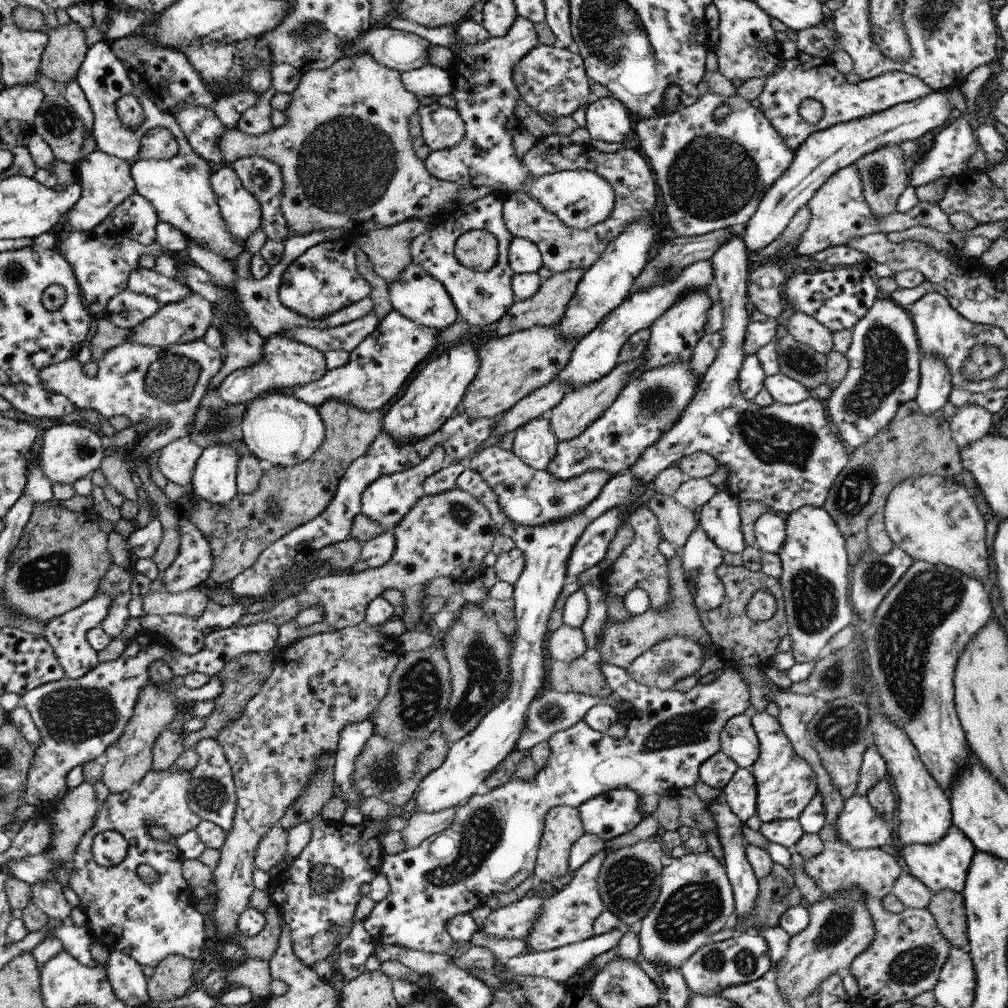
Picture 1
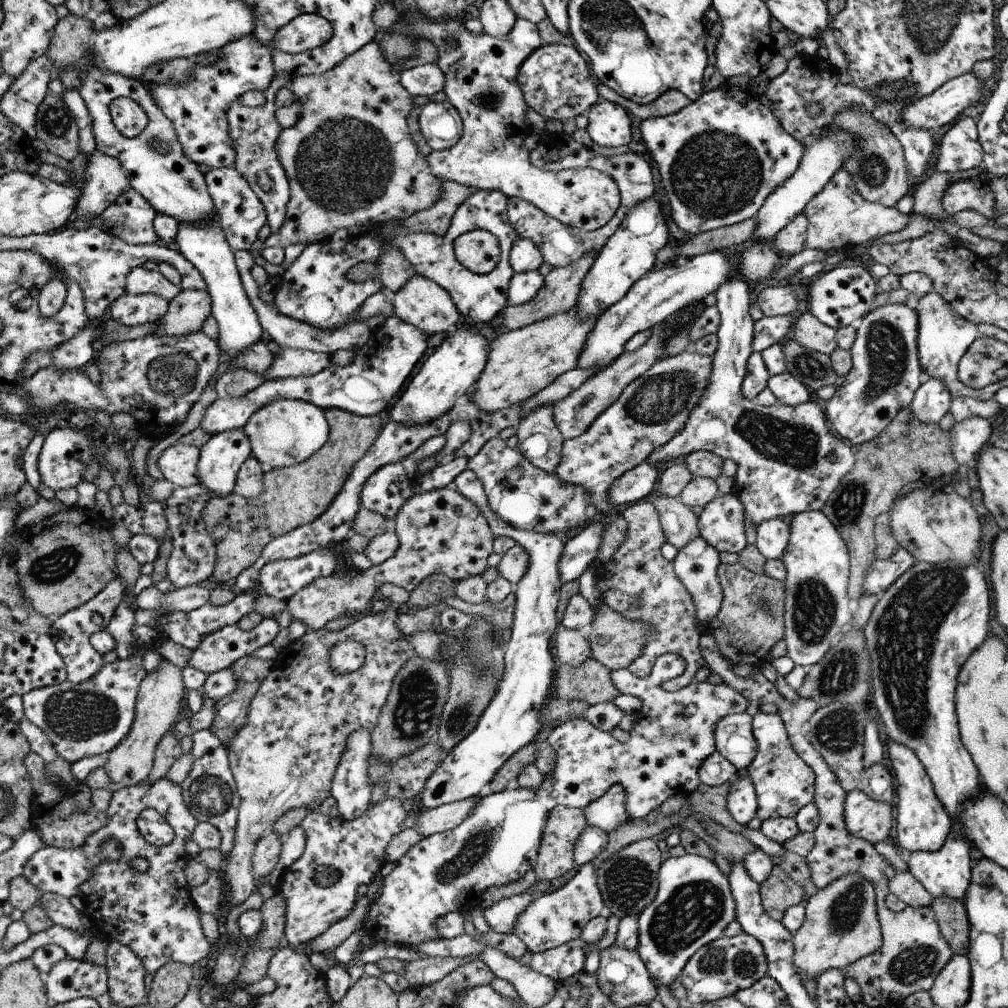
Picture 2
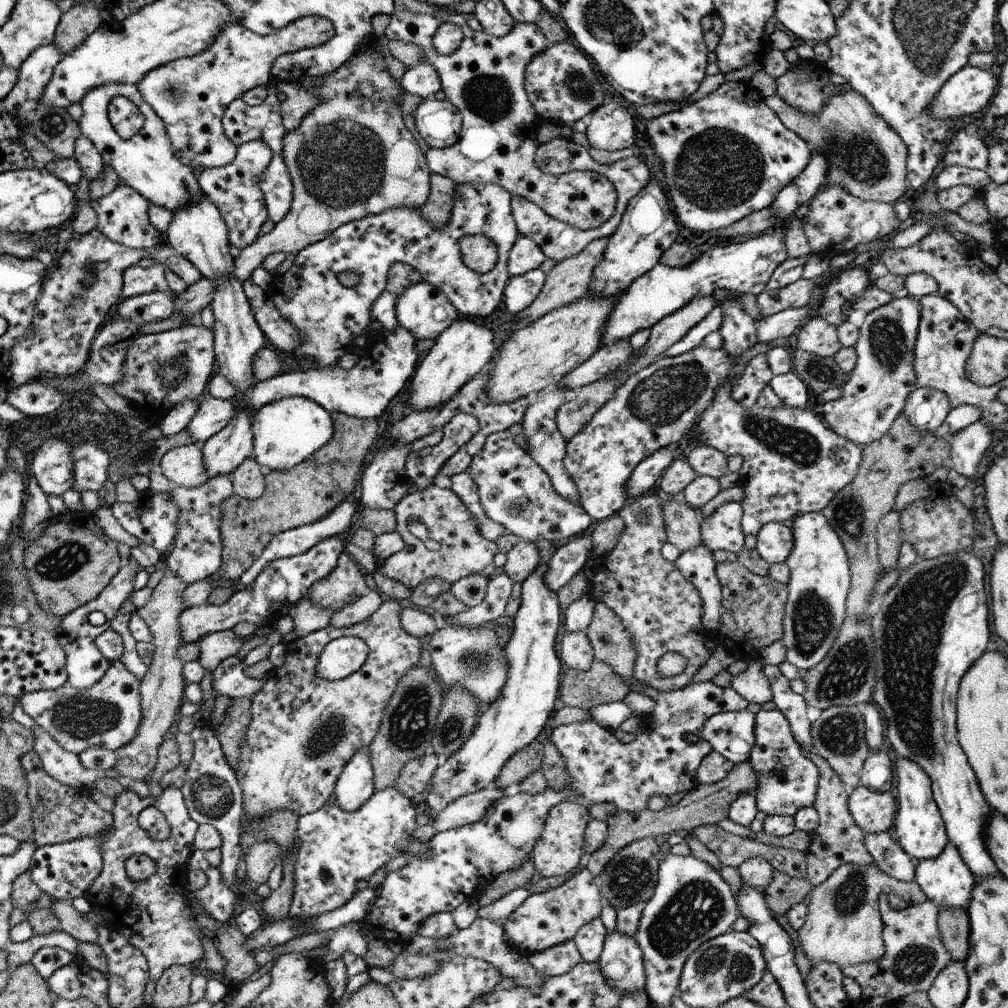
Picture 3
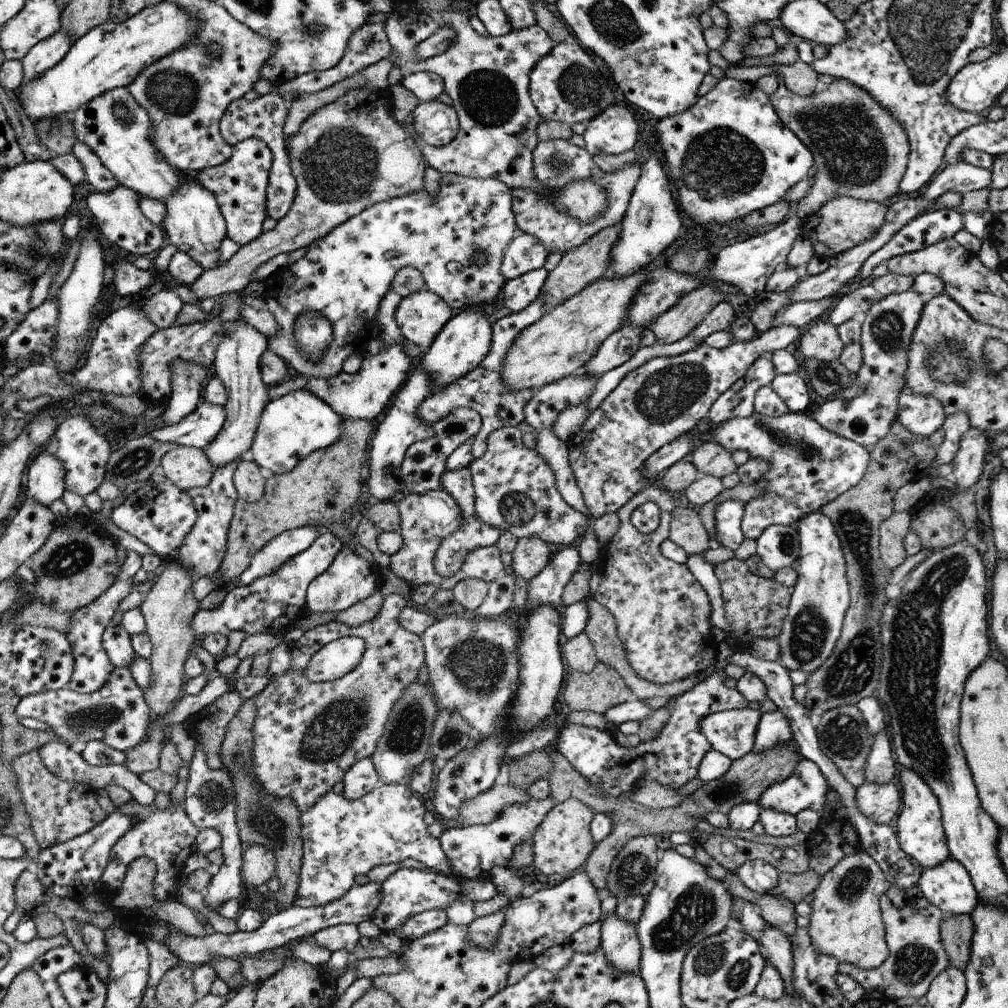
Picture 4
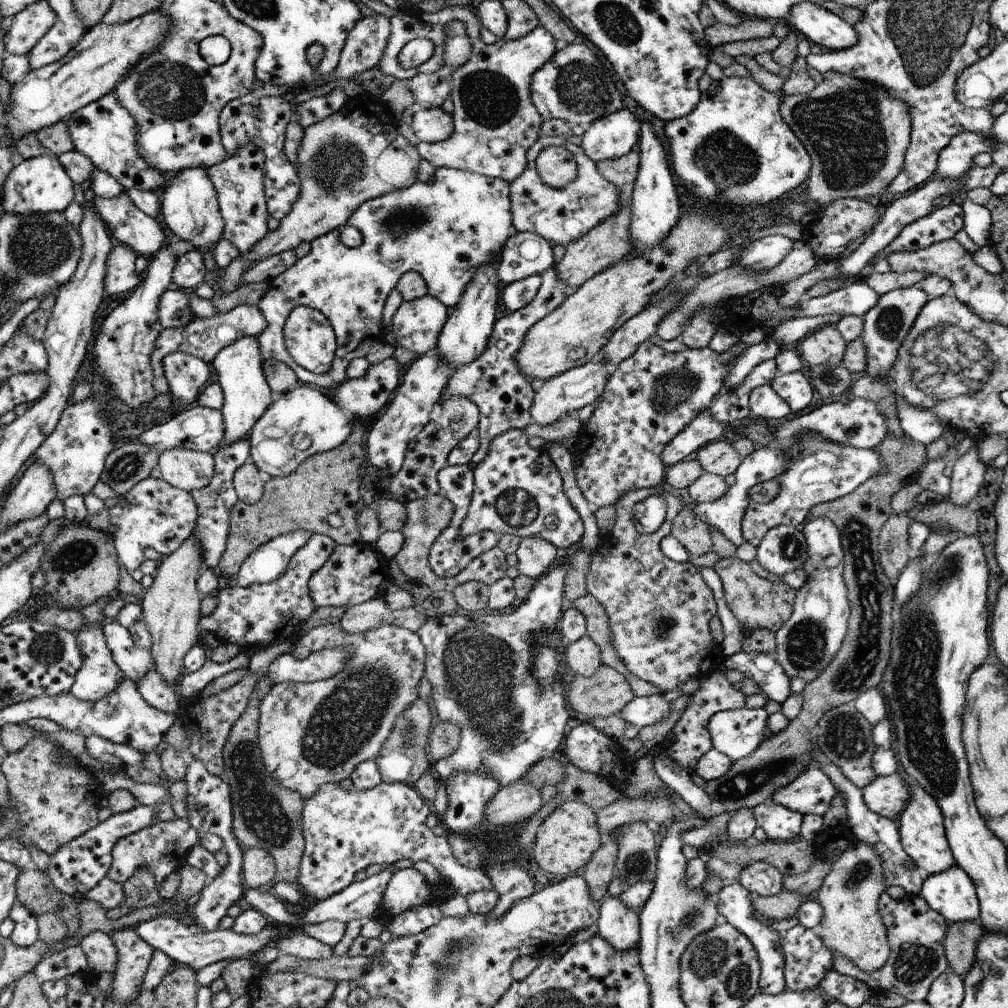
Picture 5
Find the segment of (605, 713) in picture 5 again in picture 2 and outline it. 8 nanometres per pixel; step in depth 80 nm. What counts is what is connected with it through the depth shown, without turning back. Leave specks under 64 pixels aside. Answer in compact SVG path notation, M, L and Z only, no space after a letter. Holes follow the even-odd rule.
M596 659L571 667L561 664L553 678L554 696L562 700L583 700L589 706L612 701L620 694L611 679L611 670Z

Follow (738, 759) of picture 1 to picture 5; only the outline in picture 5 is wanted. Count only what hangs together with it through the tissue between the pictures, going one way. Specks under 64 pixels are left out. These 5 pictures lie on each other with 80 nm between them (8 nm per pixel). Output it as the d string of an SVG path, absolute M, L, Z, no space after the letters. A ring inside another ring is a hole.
M747 707L714 713L707 724L713 747L717 748L722 754L729 756L733 762L752 754L764 740L763 734L765 733L768 715L764 708L750 709Z

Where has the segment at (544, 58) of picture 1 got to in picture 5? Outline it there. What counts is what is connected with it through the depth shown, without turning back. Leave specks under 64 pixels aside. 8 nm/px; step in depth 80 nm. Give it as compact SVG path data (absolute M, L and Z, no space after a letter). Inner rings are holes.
M568 43L564 48L557 49L554 56L551 56L550 60L542 65L542 68L534 72L531 80L531 99L543 120L560 119L571 127L580 124L587 128L595 120L619 111L624 107L622 95L618 86L614 84L612 76L604 68L604 64L584 43Z

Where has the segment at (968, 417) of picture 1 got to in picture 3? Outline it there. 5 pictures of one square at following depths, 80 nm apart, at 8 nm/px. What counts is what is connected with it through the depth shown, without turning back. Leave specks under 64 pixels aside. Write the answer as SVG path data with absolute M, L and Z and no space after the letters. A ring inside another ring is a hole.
M980 421L969 424L962 430L958 429L949 438L951 455L949 456L952 469L968 478L975 474L976 468L984 456L984 452L992 442L991 428Z

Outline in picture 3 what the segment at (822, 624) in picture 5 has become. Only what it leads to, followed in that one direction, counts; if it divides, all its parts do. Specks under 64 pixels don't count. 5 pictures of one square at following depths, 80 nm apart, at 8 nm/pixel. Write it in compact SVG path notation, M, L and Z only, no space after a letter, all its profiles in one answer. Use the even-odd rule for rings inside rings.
M821 512L798 515L790 527L794 542L785 560L790 578L786 584L788 596L781 641L787 650L787 661L803 673L816 666L828 654L840 632L847 615L851 570L840 537Z

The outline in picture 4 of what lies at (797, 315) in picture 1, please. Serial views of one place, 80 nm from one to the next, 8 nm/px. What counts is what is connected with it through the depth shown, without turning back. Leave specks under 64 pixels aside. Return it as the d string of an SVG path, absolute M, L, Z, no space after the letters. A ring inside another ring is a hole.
M825 317L810 324L808 330L801 334L799 342L800 352L806 359L824 362L838 359L844 348L837 326Z

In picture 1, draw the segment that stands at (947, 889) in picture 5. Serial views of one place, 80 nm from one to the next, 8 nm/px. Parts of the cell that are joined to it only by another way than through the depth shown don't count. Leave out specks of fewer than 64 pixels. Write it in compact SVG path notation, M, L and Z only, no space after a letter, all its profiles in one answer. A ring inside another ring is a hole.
M953 824L950 825L946 834L934 844L912 843L900 847L904 862L910 870L910 874L924 883L932 893L942 889L962 892L968 867L977 848L972 841Z

